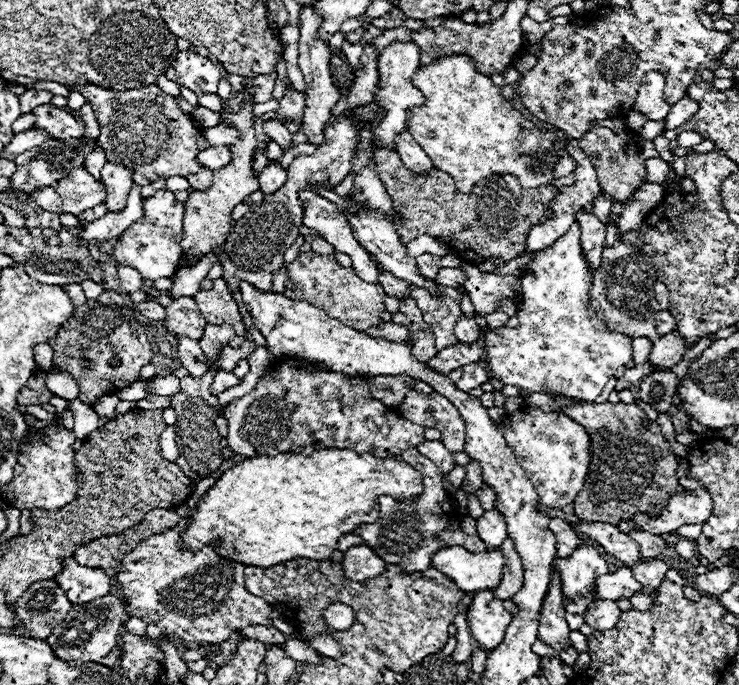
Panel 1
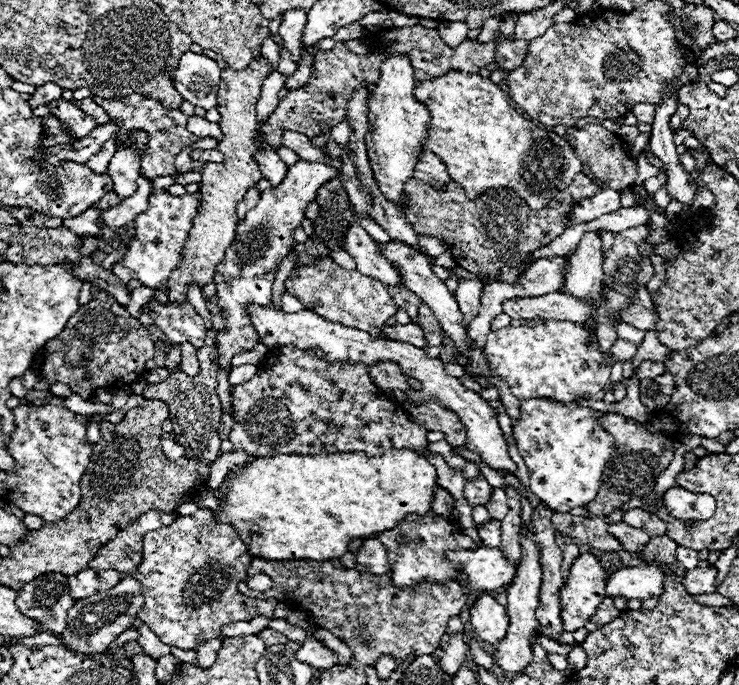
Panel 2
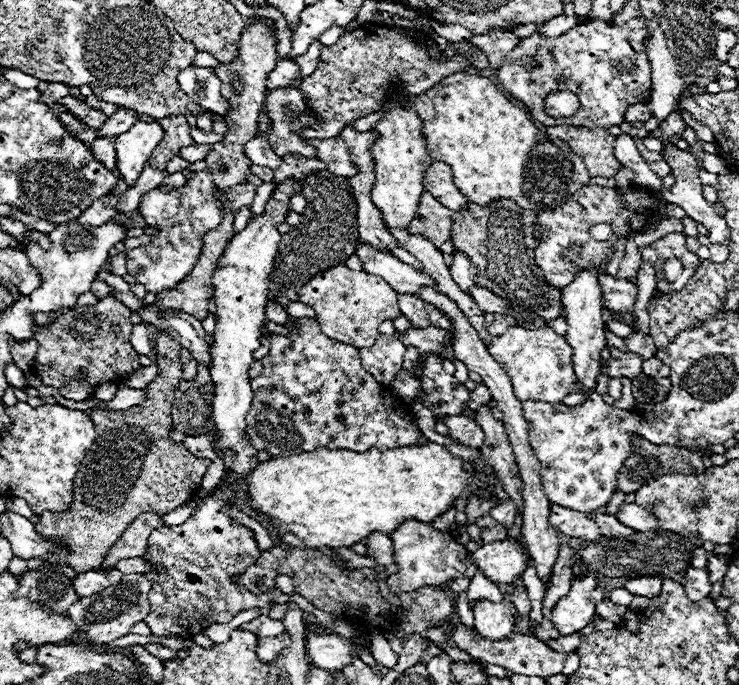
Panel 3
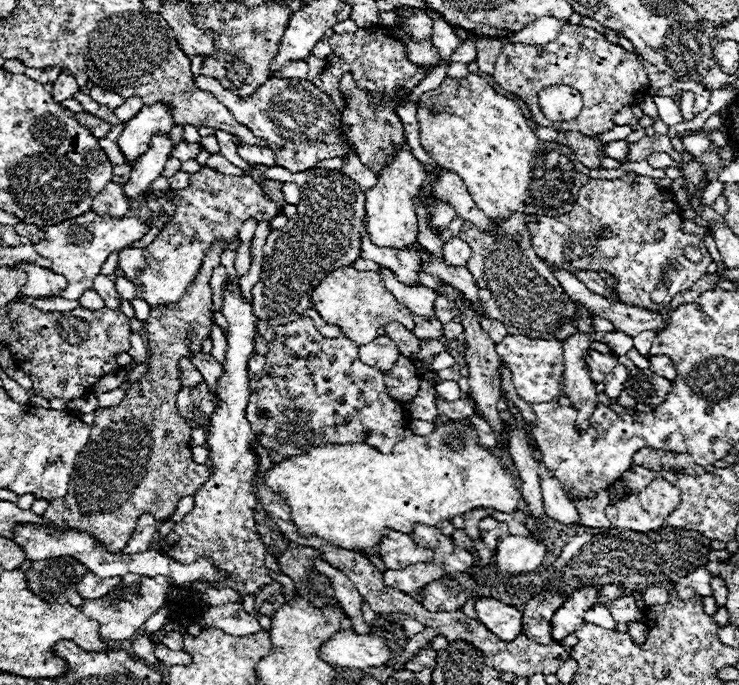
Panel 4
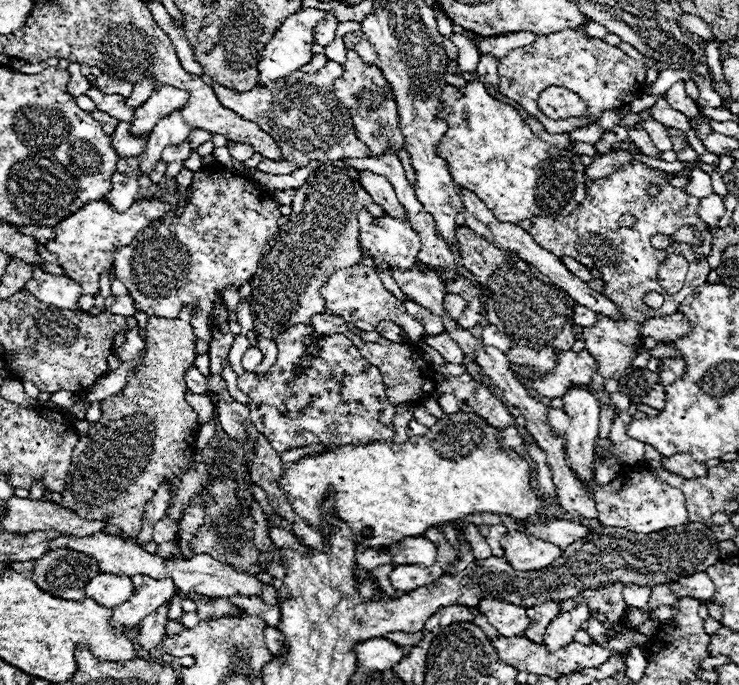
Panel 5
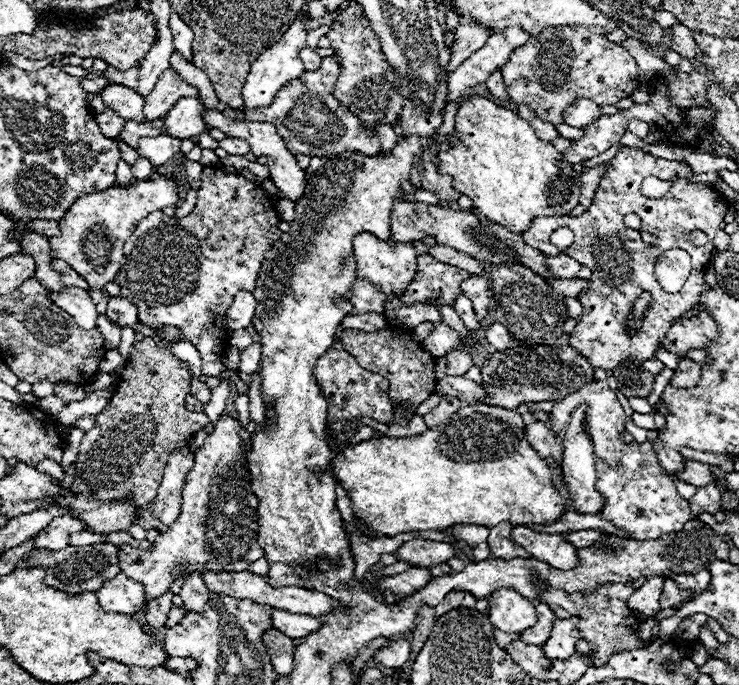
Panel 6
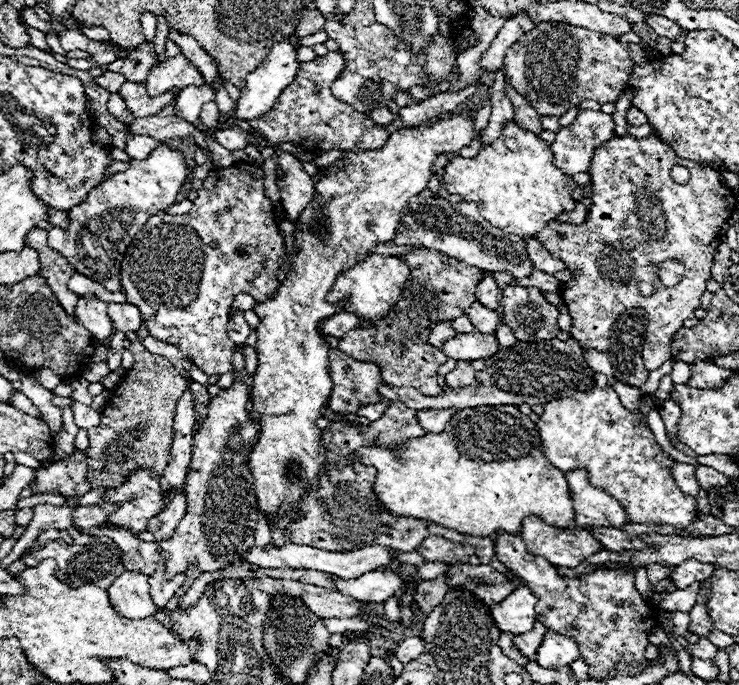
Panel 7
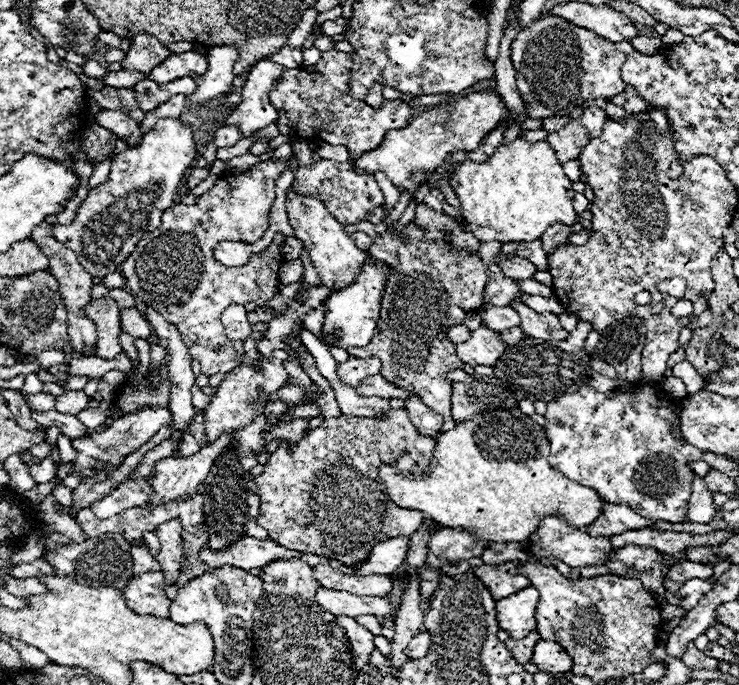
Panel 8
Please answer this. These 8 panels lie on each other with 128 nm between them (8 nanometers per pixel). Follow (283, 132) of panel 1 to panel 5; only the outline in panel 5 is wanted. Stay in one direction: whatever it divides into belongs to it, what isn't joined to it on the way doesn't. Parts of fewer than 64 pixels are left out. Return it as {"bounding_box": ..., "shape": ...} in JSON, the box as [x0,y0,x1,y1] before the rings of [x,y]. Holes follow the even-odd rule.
{"bounding_box":[358,170,406,218],"shape":[[[362,170],[362,172],[358,172],[358,182],[372,196],[372,200],[376,204],[380,204],[390,216],[398,216],[398,218],[406,216],[402,204],[398,202],[396,194],[394,194],[392,184],[384,176],[374,174],[370,170]]]}

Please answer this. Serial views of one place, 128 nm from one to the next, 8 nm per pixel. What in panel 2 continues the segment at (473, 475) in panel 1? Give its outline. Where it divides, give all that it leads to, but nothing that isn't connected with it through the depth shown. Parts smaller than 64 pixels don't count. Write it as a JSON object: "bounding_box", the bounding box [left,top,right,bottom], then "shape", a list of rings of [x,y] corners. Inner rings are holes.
{"bounding_box":[464,474,492,506],"shape":[[[478,474],[474,480],[466,482],[466,486],[464,486],[464,496],[470,506],[486,504],[486,500],[490,498],[490,492],[492,492],[492,486],[486,482],[486,478],[482,474]]]}

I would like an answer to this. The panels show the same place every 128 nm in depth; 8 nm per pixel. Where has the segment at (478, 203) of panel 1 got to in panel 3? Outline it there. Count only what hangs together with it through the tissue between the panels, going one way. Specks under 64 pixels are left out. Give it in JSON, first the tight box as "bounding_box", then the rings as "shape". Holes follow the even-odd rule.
{"bounding_box":[408,190,562,330],"shape":[[[424,190],[408,232],[426,236],[434,246],[440,246],[442,242],[452,238],[454,248],[458,252],[464,252],[470,258],[470,264],[476,268],[476,282],[496,296],[518,304],[518,312],[514,312],[510,320],[524,320],[526,328],[536,330],[540,326],[546,326],[546,320],[554,320],[560,316],[562,300],[560,290],[550,288],[544,282],[544,276],[534,262],[534,248],[538,246],[538,236],[534,234],[536,216],[538,212],[524,210],[510,198],[498,198],[488,206],[468,202],[462,210],[450,210]]]}

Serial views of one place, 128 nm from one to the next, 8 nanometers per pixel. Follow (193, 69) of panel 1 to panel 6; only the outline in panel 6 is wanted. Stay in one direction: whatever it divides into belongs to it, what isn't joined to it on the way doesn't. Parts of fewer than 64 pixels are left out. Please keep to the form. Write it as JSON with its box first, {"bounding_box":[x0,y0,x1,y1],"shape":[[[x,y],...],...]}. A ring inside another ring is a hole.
{"bounding_box":[244,56,380,158],"shape":[[[336,56],[322,58],[316,72],[304,72],[298,80],[282,86],[270,106],[260,106],[244,112],[246,120],[266,120],[276,126],[278,136],[286,148],[296,154],[306,156],[326,156],[334,158],[342,152],[360,152],[364,156],[376,156],[380,152],[380,140],[370,132],[338,98],[334,98],[334,76],[340,74],[340,64]]]}

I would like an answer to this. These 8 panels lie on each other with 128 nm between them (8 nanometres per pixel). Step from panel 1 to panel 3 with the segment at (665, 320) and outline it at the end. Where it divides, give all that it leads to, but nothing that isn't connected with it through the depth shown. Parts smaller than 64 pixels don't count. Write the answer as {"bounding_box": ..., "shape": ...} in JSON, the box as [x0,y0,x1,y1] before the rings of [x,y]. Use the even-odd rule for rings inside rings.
{"bounding_box":[600,274,638,314],"shape":[[[600,274],[602,298],[606,306],[618,314],[632,314],[638,298],[638,288],[630,280],[618,280],[614,276]]]}

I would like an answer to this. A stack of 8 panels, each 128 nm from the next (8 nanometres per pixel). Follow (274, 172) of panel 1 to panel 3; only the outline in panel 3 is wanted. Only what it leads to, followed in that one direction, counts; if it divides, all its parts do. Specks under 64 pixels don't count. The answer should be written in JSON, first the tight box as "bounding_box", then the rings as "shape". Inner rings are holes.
{"bounding_box":[244,60,298,170],"shape":[[[282,60],[278,62],[278,66],[268,74],[266,78],[266,88],[276,90],[276,88],[286,88],[294,82],[298,74],[298,66],[294,60]],[[260,110],[260,116],[258,116],[258,130],[256,130],[256,136],[246,144],[244,152],[246,156],[258,164],[258,166],[266,166],[270,170],[276,170],[280,166],[280,158],[274,154],[270,142],[268,142],[268,136],[266,136],[266,130],[270,126],[270,118],[266,114],[266,110]]]}

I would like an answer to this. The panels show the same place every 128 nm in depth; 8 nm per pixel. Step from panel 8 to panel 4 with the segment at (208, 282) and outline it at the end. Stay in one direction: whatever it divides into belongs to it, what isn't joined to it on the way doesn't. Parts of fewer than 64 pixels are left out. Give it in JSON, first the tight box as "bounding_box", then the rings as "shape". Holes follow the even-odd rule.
{"bounding_box":[118,166,278,306],"shape":[[[208,166],[190,174],[188,188],[174,190],[172,202],[176,214],[168,226],[160,230],[156,240],[146,248],[124,248],[118,258],[118,268],[136,284],[136,296],[146,300],[150,306],[170,304],[182,298],[186,286],[196,278],[208,246],[216,238],[222,238],[224,244],[228,244],[248,218],[260,222],[272,220],[278,214],[278,206],[264,196],[256,180],[250,176],[226,176]]]}

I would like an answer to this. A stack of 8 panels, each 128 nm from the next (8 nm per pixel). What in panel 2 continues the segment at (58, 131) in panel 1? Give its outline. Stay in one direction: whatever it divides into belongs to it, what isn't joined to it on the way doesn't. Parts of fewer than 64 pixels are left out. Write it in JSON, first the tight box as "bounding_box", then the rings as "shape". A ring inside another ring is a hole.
{"bounding_box":[46,100,96,138],"shape":[[[54,100],[50,104],[46,104],[50,108],[50,114],[56,116],[64,128],[64,132],[72,134],[74,138],[82,138],[88,136],[96,124],[90,116],[86,116],[78,106],[74,106],[68,100]]]}

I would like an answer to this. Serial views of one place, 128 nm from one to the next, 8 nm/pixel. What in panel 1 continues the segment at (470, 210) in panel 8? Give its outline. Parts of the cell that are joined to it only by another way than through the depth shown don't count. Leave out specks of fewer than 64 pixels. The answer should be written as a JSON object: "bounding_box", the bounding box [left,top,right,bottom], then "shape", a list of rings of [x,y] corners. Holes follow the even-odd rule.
{"bounding_box":[406,54,558,194],"shape":[[[466,54],[442,56],[428,66],[420,66],[414,76],[414,86],[422,90],[426,102],[424,106],[416,106],[408,110],[406,128],[414,136],[414,140],[422,146],[422,150],[432,158],[434,166],[446,174],[450,174],[456,182],[456,188],[462,194],[468,194],[472,186],[490,174],[514,174],[518,176],[522,188],[538,188],[540,184],[554,182],[554,166],[558,162],[558,152],[548,150],[546,136],[536,130],[536,126],[526,120],[512,104],[500,94],[500,88],[484,74],[480,74],[474,66],[474,60]]]}

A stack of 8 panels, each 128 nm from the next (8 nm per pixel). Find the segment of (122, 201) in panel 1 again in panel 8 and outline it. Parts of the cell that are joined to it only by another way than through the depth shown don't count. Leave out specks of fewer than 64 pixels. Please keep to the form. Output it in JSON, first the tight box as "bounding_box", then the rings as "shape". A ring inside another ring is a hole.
{"bounding_box":[150,52,208,84],"shape":[[[184,52],[184,54],[174,54],[170,58],[166,58],[162,64],[158,64],[158,68],[150,70],[150,80],[156,84],[168,84],[172,80],[190,76],[190,74],[198,74],[202,76],[208,68],[208,62],[204,56],[196,54],[196,52]]]}

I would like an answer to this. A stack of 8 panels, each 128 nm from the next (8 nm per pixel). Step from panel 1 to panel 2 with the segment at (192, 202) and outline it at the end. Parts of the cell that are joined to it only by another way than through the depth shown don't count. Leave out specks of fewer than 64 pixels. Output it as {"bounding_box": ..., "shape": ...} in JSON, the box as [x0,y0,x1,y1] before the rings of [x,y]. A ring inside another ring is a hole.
{"bounding_box":[168,58,270,302],"shape":[[[266,58],[254,60],[246,72],[222,70],[220,90],[218,90],[218,110],[220,110],[220,128],[224,140],[220,142],[218,150],[226,154],[222,164],[204,164],[202,168],[202,182],[200,182],[200,208],[192,220],[190,236],[182,250],[182,258],[178,268],[170,274],[168,280],[168,300],[170,302],[186,302],[186,288],[190,284],[206,286],[212,282],[216,266],[220,264],[226,248],[232,244],[236,234],[236,204],[244,198],[246,190],[254,188],[262,178],[258,162],[254,160],[258,152],[258,138],[256,138],[256,102],[262,92],[262,82],[270,74],[270,66]]]}

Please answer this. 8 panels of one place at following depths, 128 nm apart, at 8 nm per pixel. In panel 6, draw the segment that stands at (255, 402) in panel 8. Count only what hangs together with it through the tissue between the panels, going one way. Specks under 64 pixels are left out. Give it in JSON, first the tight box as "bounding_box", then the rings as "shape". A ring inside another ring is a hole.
{"bounding_box":[118,416,264,604],"shape":[[[222,416],[204,446],[196,452],[194,468],[186,474],[182,486],[182,508],[172,526],[154,542],[154,550],[142,552],[132,546],[118,546],[120,570],[140,582],[146,592],[146,604],[168,592],[174,582],[172,568],[188,564],[192,570],[248,570],[252,562],[264,556],[258,544],[256,508],[258,498],[250,490],[240,454],[242,426],[232,416]]]}

